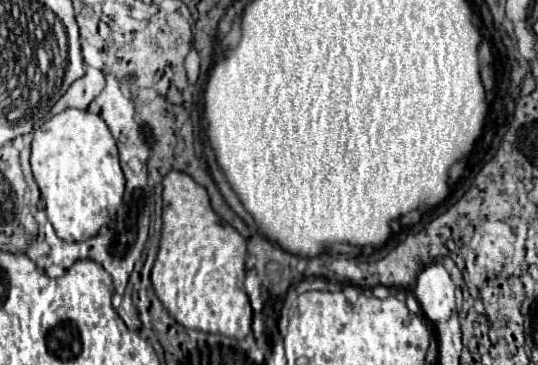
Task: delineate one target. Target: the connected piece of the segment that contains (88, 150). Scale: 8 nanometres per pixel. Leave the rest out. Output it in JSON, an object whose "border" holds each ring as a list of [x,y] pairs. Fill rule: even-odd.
{"border":[[[68,108],[44,122],[34,132],[30,162],[46,204],[46,216],[66,242],[84,242],[96,236],[122,204],[126,180],[118,162],[118,148],[98,114]]]}

